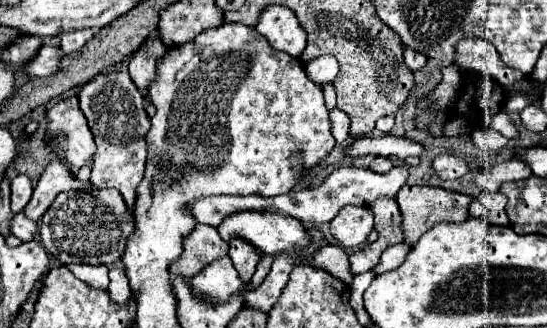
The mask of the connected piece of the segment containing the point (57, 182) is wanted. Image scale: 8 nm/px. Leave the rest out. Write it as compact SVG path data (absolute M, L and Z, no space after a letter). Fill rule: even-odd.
M52 161L46 171L42 173L34 193L32 193L32 199L30 203L26 205L24 209L24 215L32 221L38 221L44 211L52 205L52 201L56 199L58 193L62 191L72 191L72 189L86 189L86 187L92 187L92 185L84 185L80 183L76 177L70 175L68 171L70 167L62 165L62 161Z

